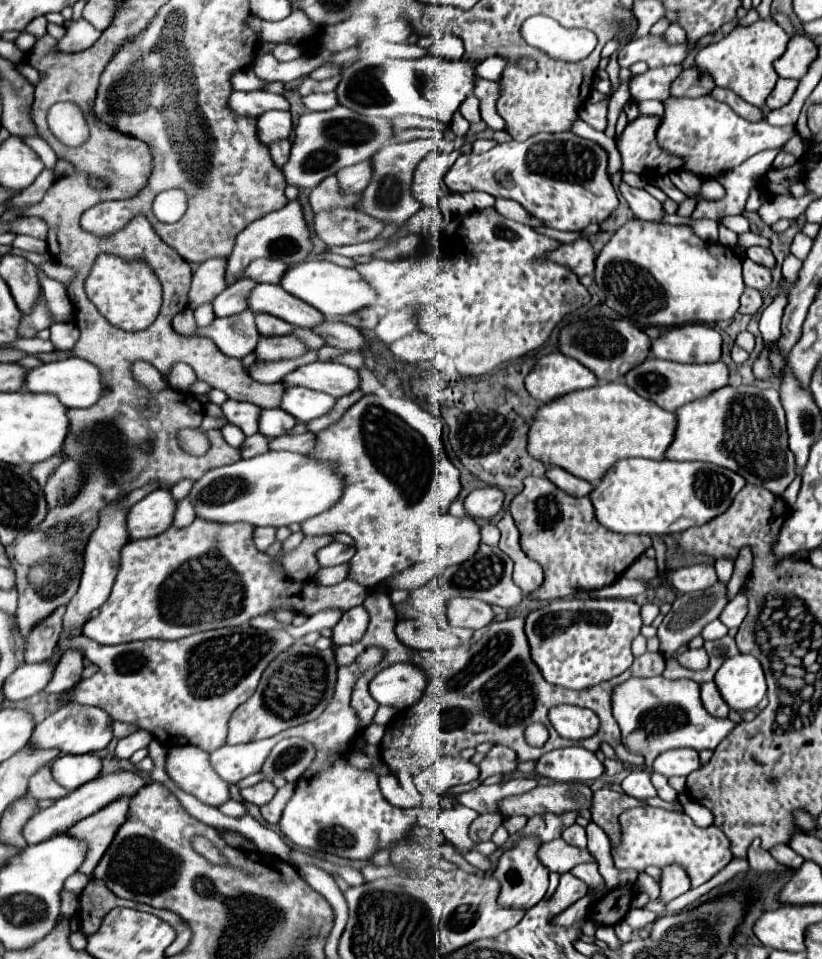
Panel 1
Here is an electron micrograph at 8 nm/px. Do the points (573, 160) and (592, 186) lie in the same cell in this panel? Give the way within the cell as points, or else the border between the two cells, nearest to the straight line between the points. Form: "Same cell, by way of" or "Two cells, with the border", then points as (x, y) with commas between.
Same cell, by way of (575, 177)

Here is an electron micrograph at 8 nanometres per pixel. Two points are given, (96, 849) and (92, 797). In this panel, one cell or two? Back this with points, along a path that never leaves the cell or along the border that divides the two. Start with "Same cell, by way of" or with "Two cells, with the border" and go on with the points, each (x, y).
Two cells, with the border (65, 834), (70, 827), (79, 823), (82, 819), (101, 811), (106, 805), (110, 805), (115, 800), (123, 799), (127, 796), (130, 798)

